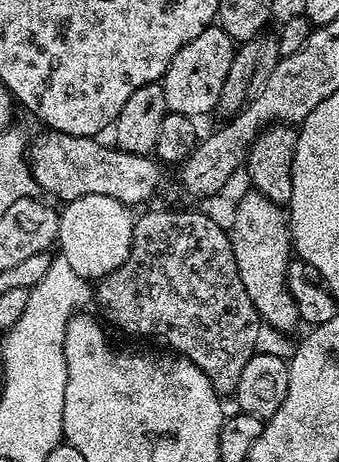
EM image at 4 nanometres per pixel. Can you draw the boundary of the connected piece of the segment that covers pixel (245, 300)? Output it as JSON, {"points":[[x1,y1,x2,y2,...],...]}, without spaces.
{"points":[[148,210,144,215,137,217,133,224,133,243,130,244,129,256,123,261,122,266,115,268,104,278,99,279,96,290,96,302,100,305,100,310,117,326,120,330,125,330,128,334,137,334,140,338,157,338,160,342,165,342,169,351,175,352,181,358,189,358,190,361,212,382,212,387,221,396,235,395,238,388,238,380,242,376,242,368,257,353,256,341,258,332,262,325,260,313,254,308,250,296,246,296,246,288,242,285,242,279,238,276,238,264,234,264,234,248,227,229,224,230,208,214,203,214,200,210]]}

